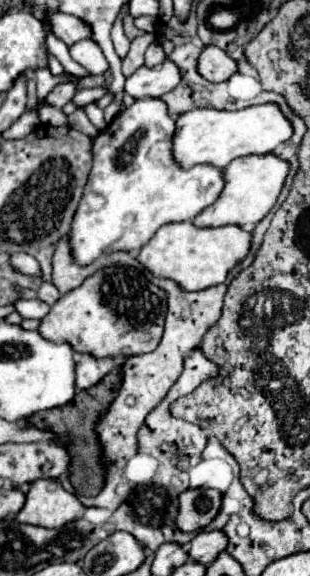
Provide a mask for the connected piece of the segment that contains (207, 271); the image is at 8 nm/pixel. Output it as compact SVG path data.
M172 222L162 226L140 250L138 260L154 274L176 280L184 290L204 290L222 284L228 272L248 256L254 234L234 224L218 228L198 228L192 222Z

